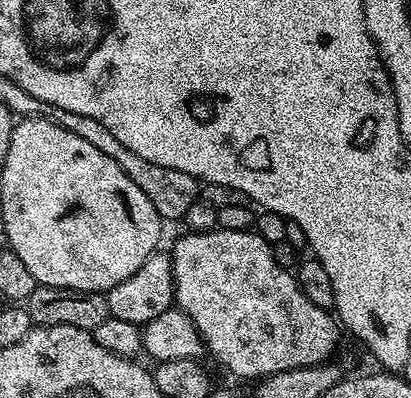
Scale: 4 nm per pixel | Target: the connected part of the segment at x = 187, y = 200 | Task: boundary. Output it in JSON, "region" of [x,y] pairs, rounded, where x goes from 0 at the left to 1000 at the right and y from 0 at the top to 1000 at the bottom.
{"region":[[[146,271],[122,274],[119,296],[158,327],[187,337],[187,347],[207,347],[207,357],[226,357],[226,367],[236,367],[246,387],[275,397],[275,407],[285,407],[285,417],[294,417],[294,427],[304,427],[304,437],[314,437],[324,457],[333,457],[333,470],[350,482],[353,497],[372,508],[382,538],[397,545],[399,555],[443,555],[450,528],[460,528],[460,518],[470,518],[470,508],[487,500],[487,455],[460,437],[440,437],[440,427],[411,427],[382,417],[382,407],[353,407],[353,397],[324,387],[324,377],[304,377],[304,367],[294,367],[294,357],[275,347],[275,334],[255,327],[255,317],[246,317],[246,307],[234,307],[229,296],[207,296],[207,286],[178,286]]]}

